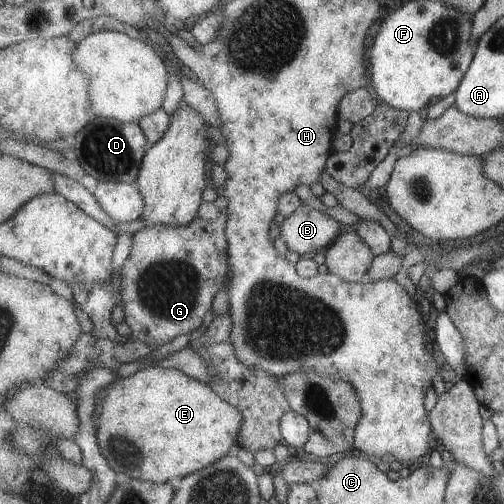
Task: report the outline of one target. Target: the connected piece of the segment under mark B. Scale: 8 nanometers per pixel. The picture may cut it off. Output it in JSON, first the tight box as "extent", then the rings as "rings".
{"extent":[280,205,346,254],"rings":[[[304,205],[286,217],[280,226],[280,236],[287,242],[289,252],[309,254],[326,251],[346,227],[328,215]]]}

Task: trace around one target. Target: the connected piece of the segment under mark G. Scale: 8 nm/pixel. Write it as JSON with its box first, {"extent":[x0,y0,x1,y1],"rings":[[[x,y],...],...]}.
{"extent":[121,196,229,346],"rings":[[[227,196],[212,202],[203,201],[195,220],[189,226],[147,226],[132,236],[132,249],[121,267],[121,297],[127,324],[131,327],[130,339],[157,346],[173,342],[183,334],[201,331],[205,314],[213,310],[219,290],[225,286],[229,267],[229,239],[226,231],[229,218]]]}

